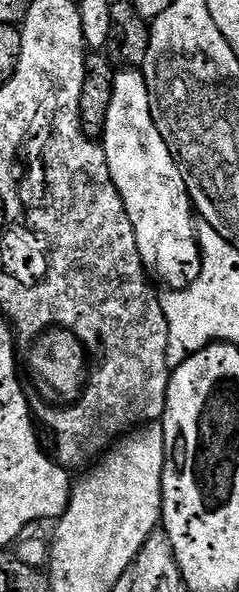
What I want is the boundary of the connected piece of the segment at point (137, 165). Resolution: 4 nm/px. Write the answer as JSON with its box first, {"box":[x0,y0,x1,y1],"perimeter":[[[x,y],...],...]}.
{"box":[102,67,198,277],"perimeter":[[[128,67],[115,74],[102,144],[114,187],[118,187],[126,215],[130,215],[134,239],[145,266],[160,277],[176,274],[178,269],[172,263],[178,251],[178,239],[195,238],[198,225],[182,171],[178,171],[174,155],[170,155],[170,147],[166,147],[166,139],[162,139],[158,127],[154,127],[143,72]]]}

